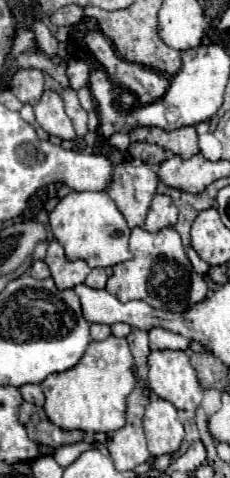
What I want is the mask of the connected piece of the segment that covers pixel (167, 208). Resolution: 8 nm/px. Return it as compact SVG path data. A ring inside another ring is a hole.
M154 195L144 229L154 233L154 231L160 231L162 227L176 225L176 219L178 219L176 203L168 195Z

